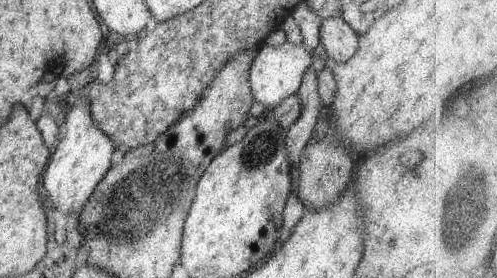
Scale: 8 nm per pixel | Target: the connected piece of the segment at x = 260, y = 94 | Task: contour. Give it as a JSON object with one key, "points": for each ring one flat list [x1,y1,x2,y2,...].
{"points":[[285,42,277,47,264,45,256,52,257,54,253,57,249,68,251,93,254,100,264,104,264,108,267,112,270,112,292,95,298,94,303,85,304,75,312,66,316,57,313,57,307,49,304,49,304,46,293,45,290,42]]}

